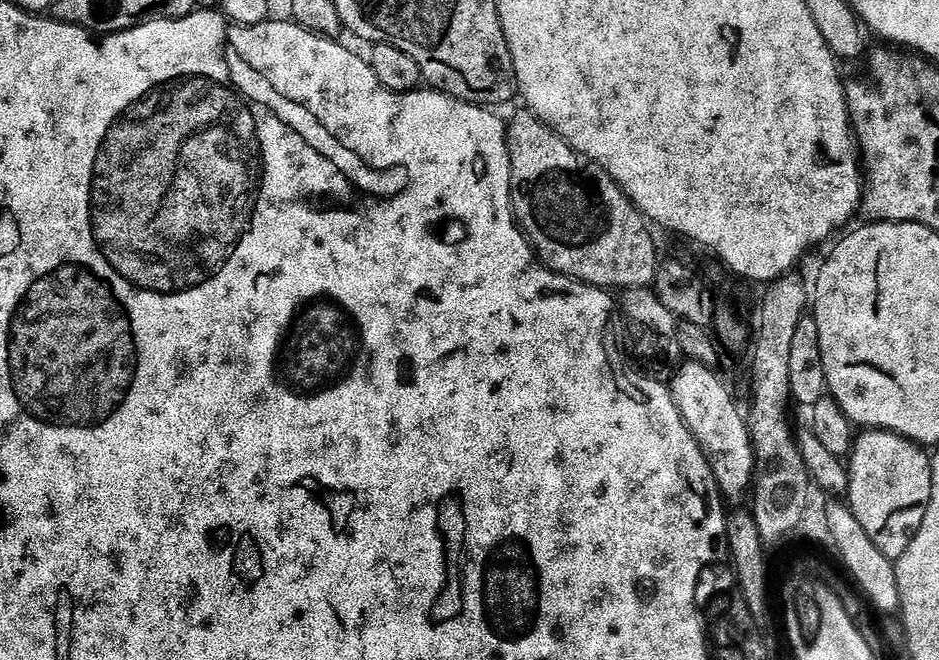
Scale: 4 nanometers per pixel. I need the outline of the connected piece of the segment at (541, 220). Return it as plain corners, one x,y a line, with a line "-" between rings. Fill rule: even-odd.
588,167
582,176
562,176
560,172
550,178
550,172
542,172
538,180
530,182
526,196
526,224
522,223
522,214
514,216
515,223
521,233
529,241
538,238
538,242
544,242
544,250
538,257
539,263
544,265
550,260
550,254
556,254
550,244
568,248
574,252
580,252
584,248
592,248
598,238
612,240
614,234
613,221
608,221
608,208
604,205
604,192
600,189
600,184
595,180
593,169

